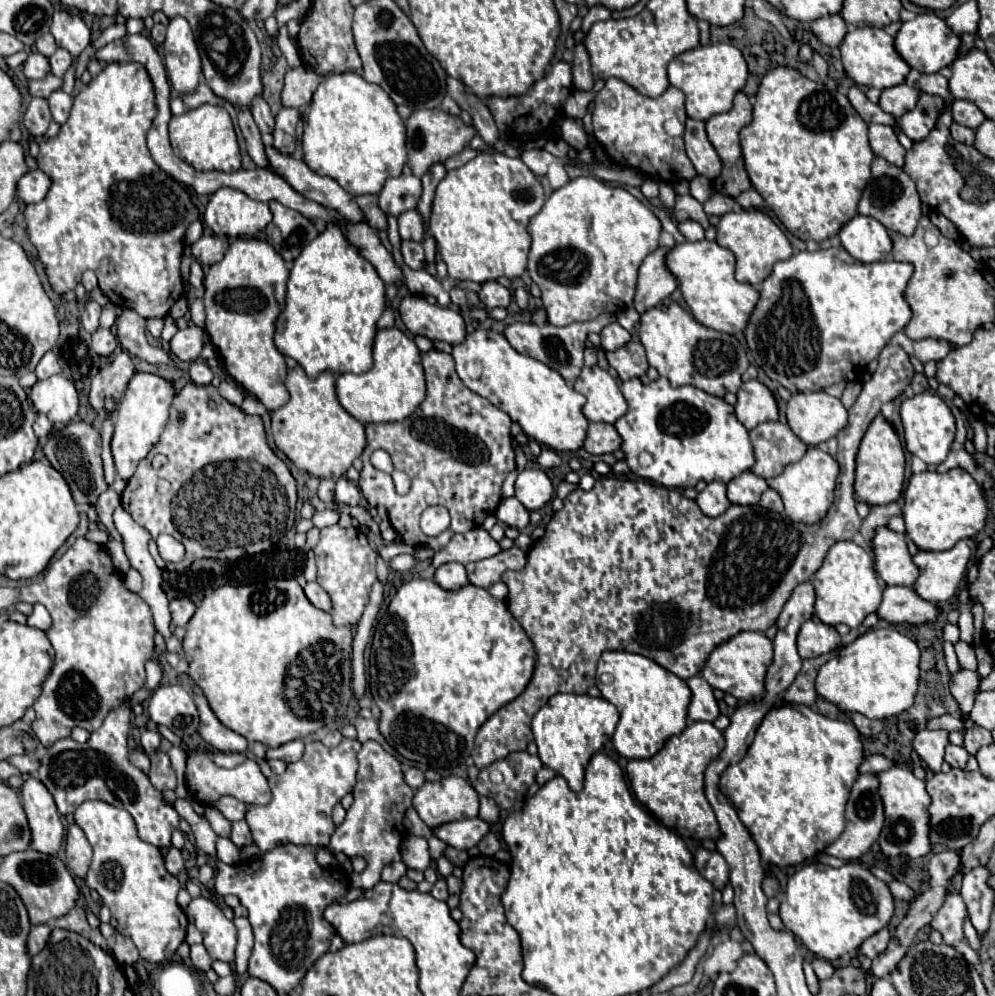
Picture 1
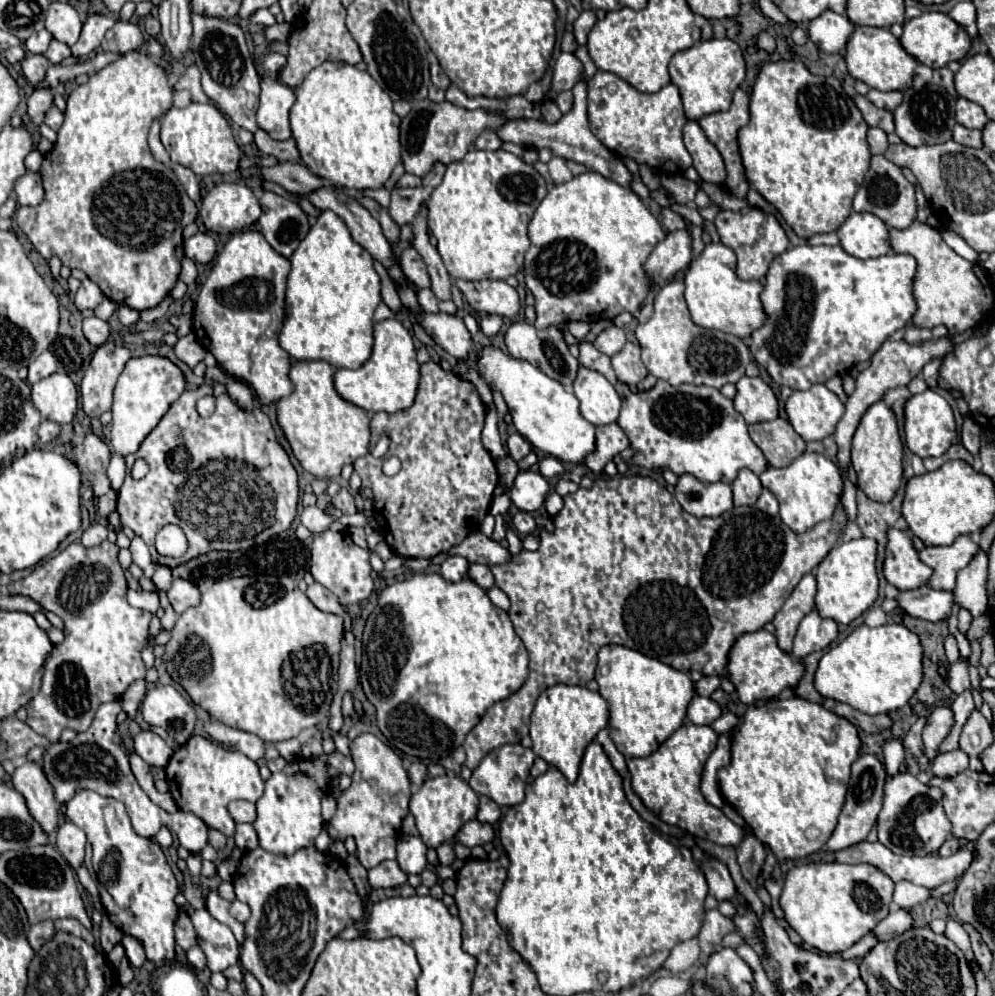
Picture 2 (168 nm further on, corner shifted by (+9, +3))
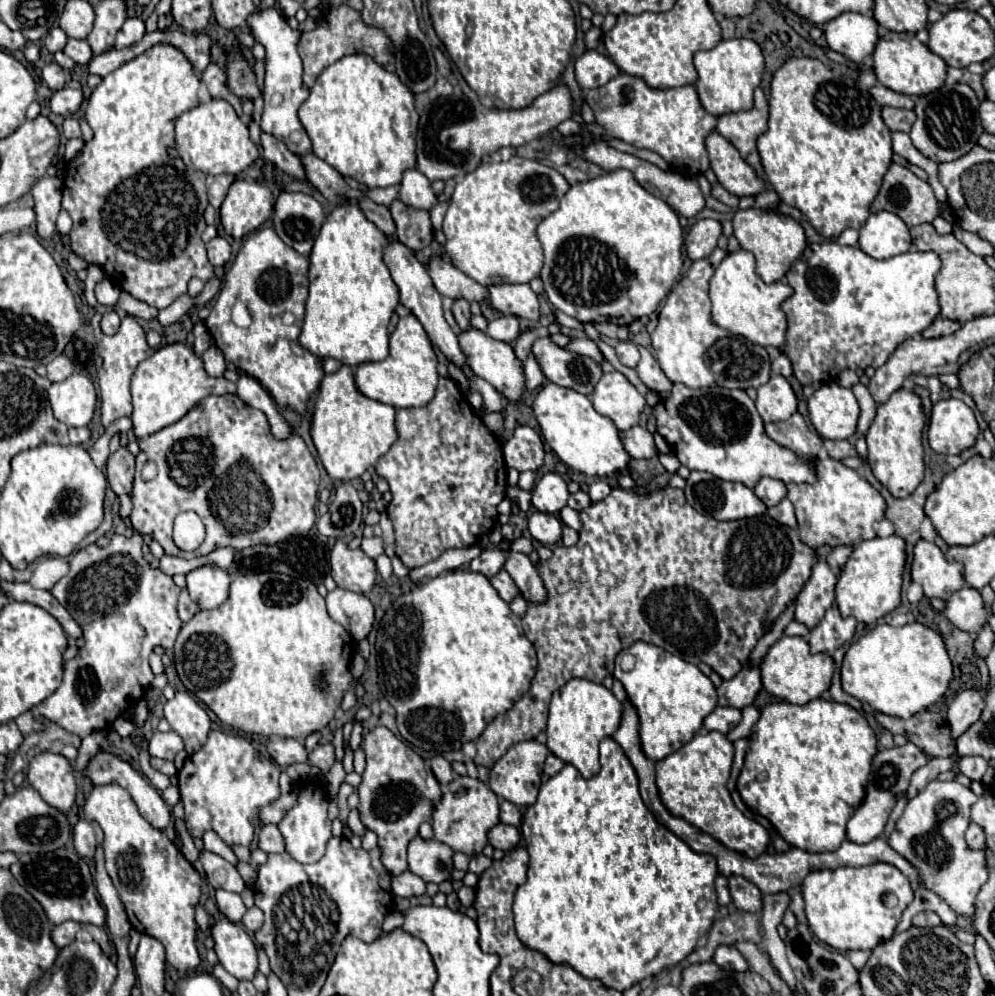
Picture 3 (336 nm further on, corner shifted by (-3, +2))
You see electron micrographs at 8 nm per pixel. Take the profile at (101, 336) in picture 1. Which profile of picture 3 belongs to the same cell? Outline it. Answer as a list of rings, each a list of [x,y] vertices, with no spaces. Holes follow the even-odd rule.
[[[114,311],[104,313],[104,317],[100,321],[100,327],[102,327],[104,335],[114,335],[118,331],[118,327],[120,327],[120,317]]]

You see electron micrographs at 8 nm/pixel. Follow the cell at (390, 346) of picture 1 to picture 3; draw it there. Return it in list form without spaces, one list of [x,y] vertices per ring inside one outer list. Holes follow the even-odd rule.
[[[414,315],[400,317],[394,333],[390,335],[390,353],[384,361],[376,363],[362,363],[356,369],[356,387],[362,395],[392,405],[396,409],[406,407],[424,407],[436,391],[438,373],[436,373],[436,353],[432,343]]]

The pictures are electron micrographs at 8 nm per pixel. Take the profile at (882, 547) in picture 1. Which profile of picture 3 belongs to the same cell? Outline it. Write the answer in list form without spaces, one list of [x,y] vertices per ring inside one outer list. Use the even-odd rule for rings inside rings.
[[[920,539],[914,547],[910,577],[914,583],[922,585],[926,597],[948,599],[950,593],[964,587],[962,565],[946,561],[934,543],[924,539]]]

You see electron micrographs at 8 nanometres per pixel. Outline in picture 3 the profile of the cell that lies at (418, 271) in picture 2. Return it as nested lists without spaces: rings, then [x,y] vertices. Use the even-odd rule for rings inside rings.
[[[432,257],[428,263],[428,275],[434,281],[434,287],[440,295],[446,295],[450,299],[458,299],[462,295],[468,301],[484,301],[486,299],[486,287],[472,281],[468,275],[458,271],[456,267],[442,261],[442,257]]]

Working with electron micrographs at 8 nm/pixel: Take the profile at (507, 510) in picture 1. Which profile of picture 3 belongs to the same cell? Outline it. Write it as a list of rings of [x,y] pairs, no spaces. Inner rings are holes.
[[[534,511],[528,519],[528,531],[542,545],[554,545],[562,537],[562,523],[556,519],[556,515]]]

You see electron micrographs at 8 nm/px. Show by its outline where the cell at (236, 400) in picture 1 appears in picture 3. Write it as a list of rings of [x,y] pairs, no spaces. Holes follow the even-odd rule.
[[[188,341],[166,345],[158,349],[152,357],[144,359],[132,375],[130,393],[134,407],[130,415],[134,425],[134,437],[144,439],[182,419],[196,403],[208,395],[235,394],[236,385],[232,381],[226,381],[224,377],[210,377],[204,369],[202,360],[194,355],[192,341]]]

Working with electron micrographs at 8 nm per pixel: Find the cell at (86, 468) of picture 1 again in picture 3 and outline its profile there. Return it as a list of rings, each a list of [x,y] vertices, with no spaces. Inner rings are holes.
[[[118,447],[118,451],[110,453],[106,463],[106,477],[116,495],[128,495],[134,479],[134,457],[126,447]]]

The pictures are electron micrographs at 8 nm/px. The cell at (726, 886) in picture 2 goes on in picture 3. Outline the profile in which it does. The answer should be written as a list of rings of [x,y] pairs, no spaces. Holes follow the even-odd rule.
[[[730,875],[728,885],[730,885],[732,903],[736,905],[736,909],[750,911],[750,913],[756,913],[762,909],[762,893],[754,883],[750,883],[740,875]]]

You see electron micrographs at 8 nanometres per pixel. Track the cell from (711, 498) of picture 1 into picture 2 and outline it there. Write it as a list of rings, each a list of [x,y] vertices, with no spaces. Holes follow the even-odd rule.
[[[682,474],[674,488],[680,506],[694,516],[716,518],[734,506],[732,488],[724,482],[702,482],[692,474]]]

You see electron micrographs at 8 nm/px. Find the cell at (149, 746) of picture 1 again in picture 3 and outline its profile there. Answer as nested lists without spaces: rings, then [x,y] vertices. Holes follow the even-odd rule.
[[[156,731],[150,739],[150,755],[158,759],[168,759],[172,761],[180,751],[184,749],[182,739],[176,733],[160,733]]]

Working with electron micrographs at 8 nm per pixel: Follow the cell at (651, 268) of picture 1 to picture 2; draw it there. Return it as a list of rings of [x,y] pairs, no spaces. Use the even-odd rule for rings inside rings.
[[[690,230],[670,232],[646,260],[644,268],[650,274],[652,284],[664,284],[684,270],[692,260],[692,234]]]

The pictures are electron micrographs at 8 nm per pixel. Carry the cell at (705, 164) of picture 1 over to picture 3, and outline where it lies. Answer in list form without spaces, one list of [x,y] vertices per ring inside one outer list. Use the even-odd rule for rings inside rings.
[[[712,131],[706,137],[706,151],[710,155],[710,167],[726,191],[738,197],[764,191],[764,181],[756,177],[754,169],[740,157],[736,147],[720,133]]]

